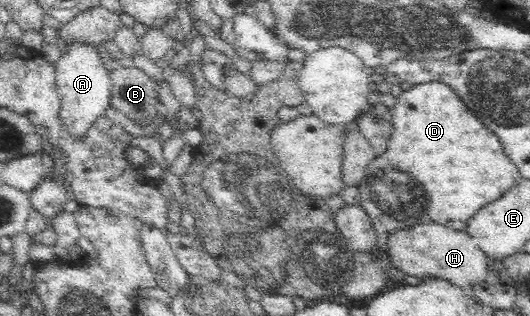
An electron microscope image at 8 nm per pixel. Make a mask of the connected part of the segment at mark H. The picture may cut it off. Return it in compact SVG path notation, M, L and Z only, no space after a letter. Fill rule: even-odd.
M438 223L419 224L405 228L404 230L397 230L387 235L387 245L385 252L389 256L391 267L400 269L405 275L412 275L419 277L419 279L427 276L434 278L443 278L457 287L469 289L477 282L483 282L487 277L487 260L488 257L485 252L474 247L470 239L463 231L457 231Z

